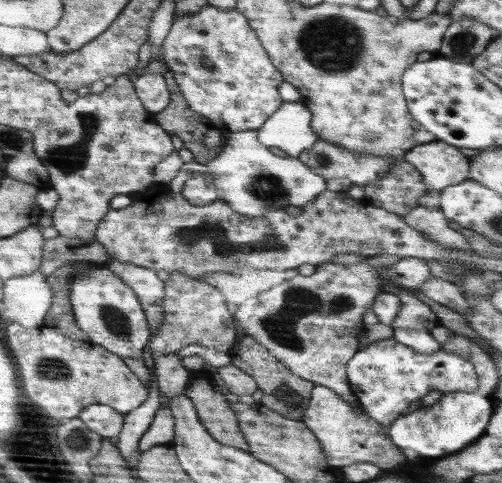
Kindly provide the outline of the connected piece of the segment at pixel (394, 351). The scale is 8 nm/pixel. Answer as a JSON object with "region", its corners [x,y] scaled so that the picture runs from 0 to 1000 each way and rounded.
{"region":[[[783,698],[713,725],[693,747],[689,768],[713,839],[725,855],[767,884],[807,855],[821,830],[835,834],[857,810],[884,816],[902,810],[940,812],[952,797],[944,754],[916,735],[880,723],[869,731],[833,731],[793,710]]]}

